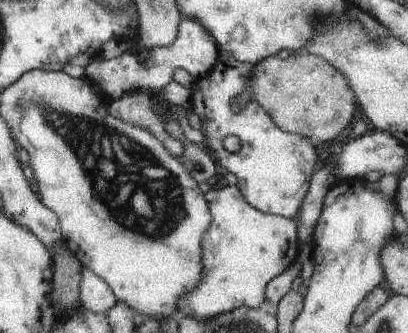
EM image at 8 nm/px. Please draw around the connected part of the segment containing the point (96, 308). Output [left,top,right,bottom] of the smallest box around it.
[80,266,117,315]

